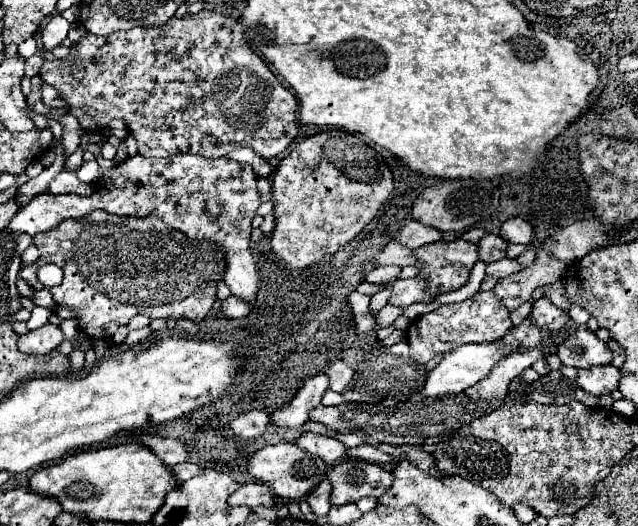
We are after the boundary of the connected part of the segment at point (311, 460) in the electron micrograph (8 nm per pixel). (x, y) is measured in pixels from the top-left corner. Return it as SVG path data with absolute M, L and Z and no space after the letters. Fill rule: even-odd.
M279 443L279 445L267 445L259 449L247 463L247 471L253 477L261 479L263 483L269 483L277 497L289 501L299 501L301 497L309 495L321 481L327 479L327 463L299 449L295 443Z

